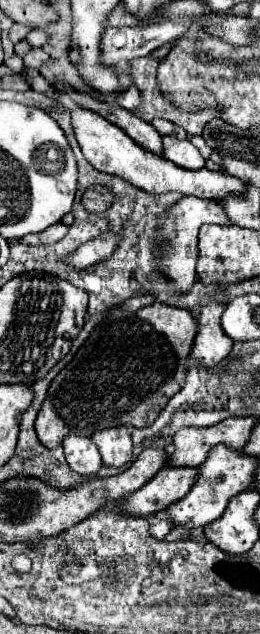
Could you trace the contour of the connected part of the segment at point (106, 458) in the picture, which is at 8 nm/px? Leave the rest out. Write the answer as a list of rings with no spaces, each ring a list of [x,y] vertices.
[[[111,427],[111,429],[97,431],[93,435],[93,443],[97,445],[105,465],[121,467],[127,461],[131,461],[133,445],[131,445],[129,427]]]

